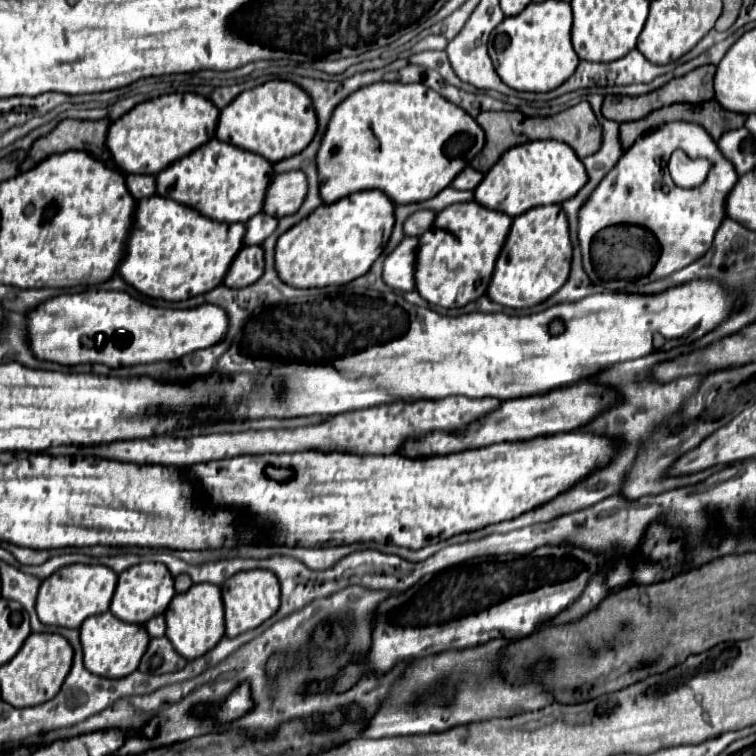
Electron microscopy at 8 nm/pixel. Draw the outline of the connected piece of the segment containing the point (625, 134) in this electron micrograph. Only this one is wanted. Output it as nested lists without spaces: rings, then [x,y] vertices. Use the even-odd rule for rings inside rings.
[[[632,121],[632,123],[624,123],[624,125],[620,125],[622,145],[624,145],[624,147],[630,147],[630,145],[636,141],[636,137],[642,133],[642,131],[644,131],[642,121]]]

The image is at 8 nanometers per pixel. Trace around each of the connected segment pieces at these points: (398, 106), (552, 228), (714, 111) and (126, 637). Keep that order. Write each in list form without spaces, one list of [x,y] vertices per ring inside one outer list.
[[[378,81],[366,85],[346,97],[346,101],[334,109],[332,121],[326,127],[318,151],[320,197],[324,203],[336,203],[356,191],[380,189],[398,205],[432,199],[446,189],[456,175],[482,151],[484,141],[484,131],[474,117],[420,83],[404,85]]]
[[[544,205],[530,209],[528,213],[512,221],[508,241],[498,257],[496,271],[492,275],[488,297],[504,307],[524,309],[538,305],[562,289],[570,277],[572,267],[572,241],[568,217],[560,205]]]
[[[708,101],[702,105],[670,105],[664,109],[656,111],[656,119],[662,123],[668,121],[694,121],[700,123],[708,133],[712,133],[712,137],[718,141],[722,137],[722,133],[730,131],[730,129],[738,129],[744,125],[746,117],[744,115],[736,115],[726,111],[718,101]]]
[[[102,613],[88,617],[80,627],[80,639],[84,649],[84,665],[90,673],[100,677],[126,677],[134,673],[140,665],[140,657],[144,655],[144,649],[148,649],[148,631],[144,625],[132,625],[126,621],[120,621],[112,613]]]

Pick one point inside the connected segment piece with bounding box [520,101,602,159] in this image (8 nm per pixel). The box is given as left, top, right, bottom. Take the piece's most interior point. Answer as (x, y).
(577, 126)

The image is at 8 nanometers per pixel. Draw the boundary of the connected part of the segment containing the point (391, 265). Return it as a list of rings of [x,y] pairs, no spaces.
[[[404,237],[402,243],[384,261],[384,283],[396,291],[412,291],[412,257],[416,257],[416,237]]]

